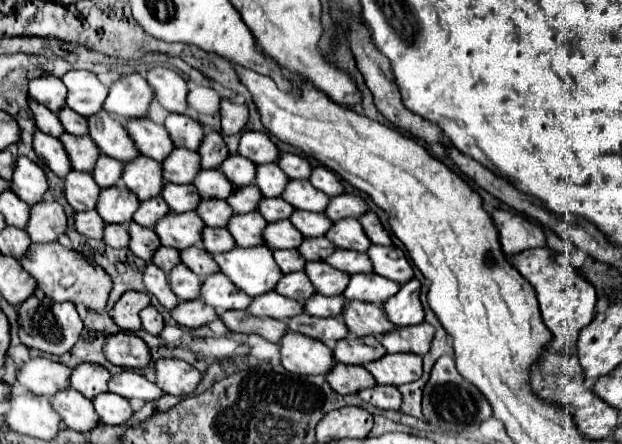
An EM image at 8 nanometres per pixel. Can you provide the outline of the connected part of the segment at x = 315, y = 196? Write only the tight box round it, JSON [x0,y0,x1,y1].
[282,180,330,212]

